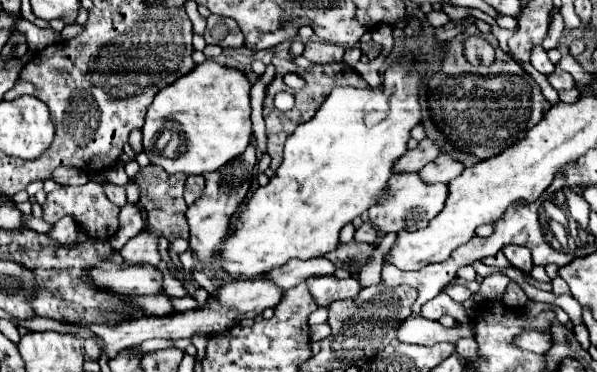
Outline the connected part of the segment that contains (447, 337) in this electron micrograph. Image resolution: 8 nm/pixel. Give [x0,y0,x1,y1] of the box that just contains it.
[398,315,474,345]

